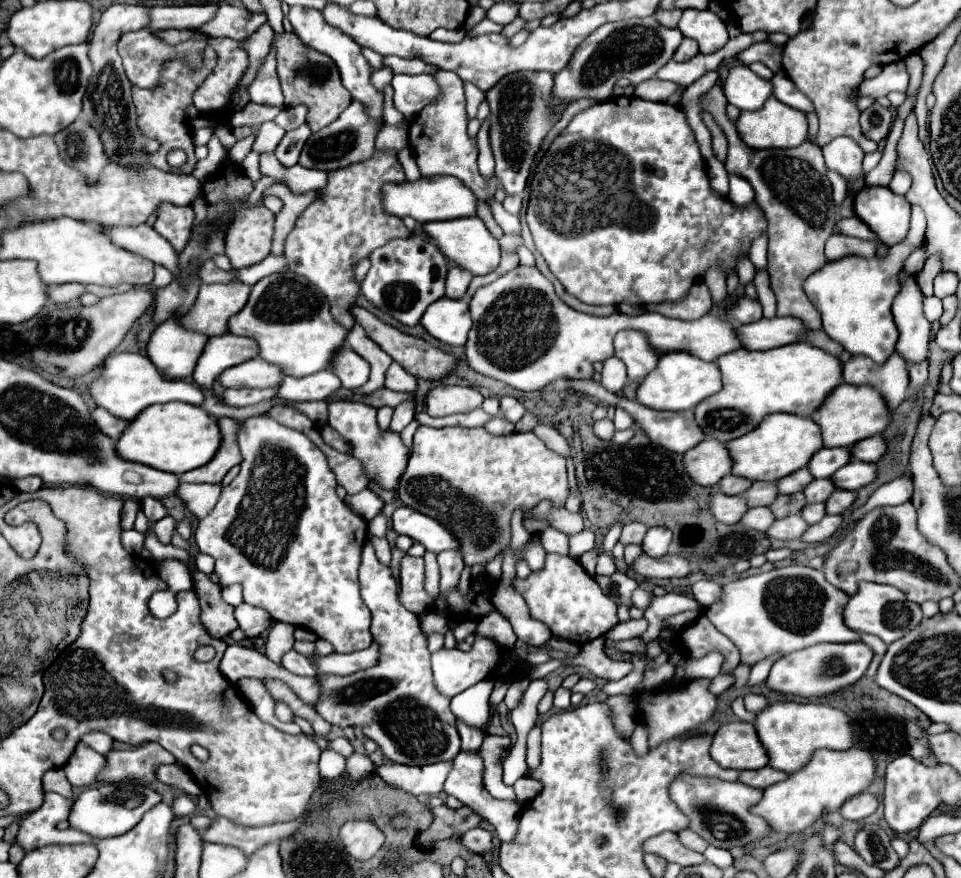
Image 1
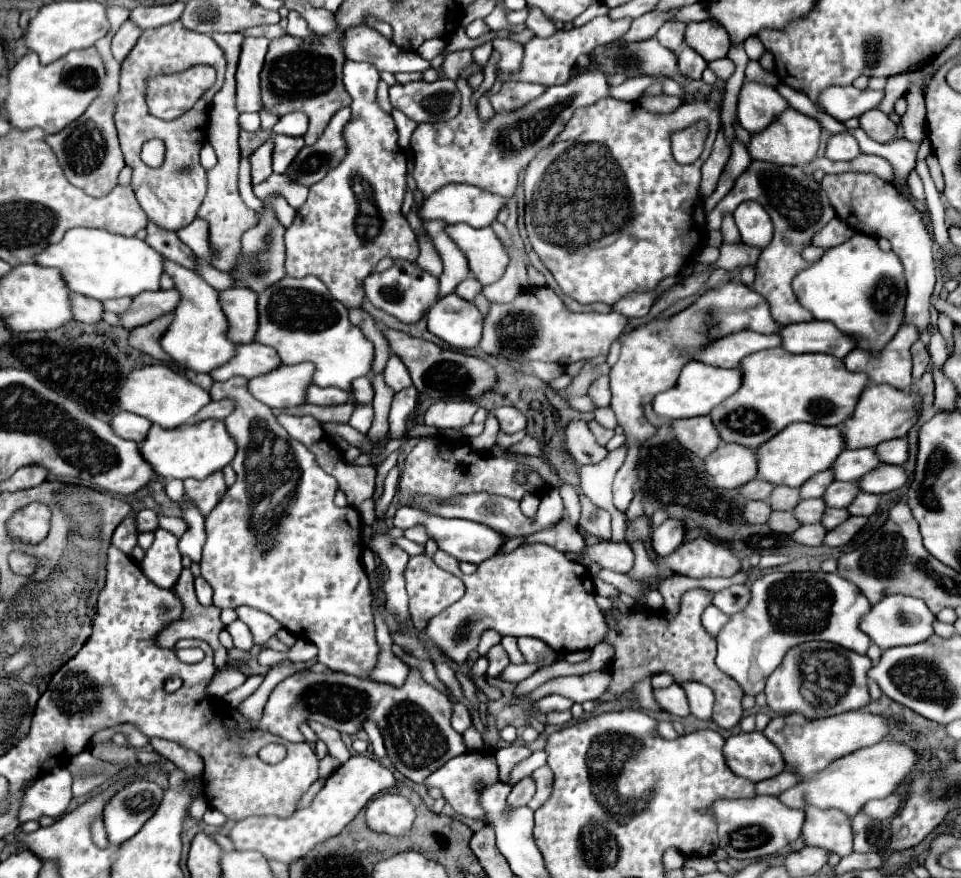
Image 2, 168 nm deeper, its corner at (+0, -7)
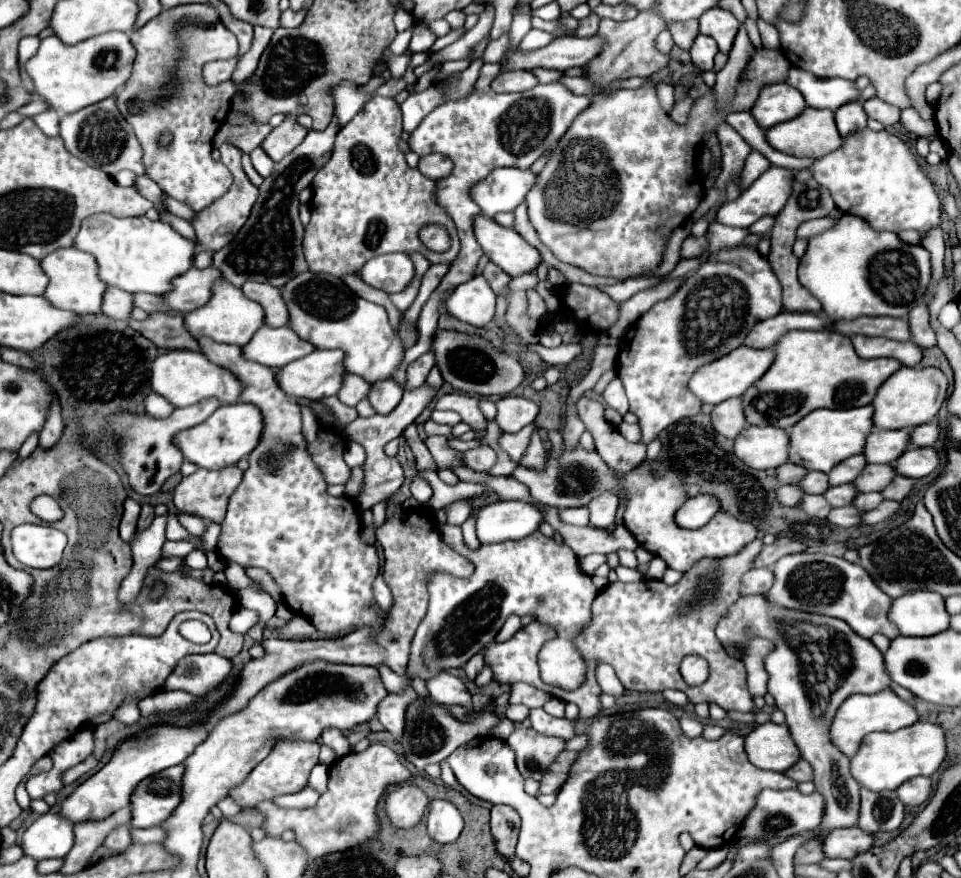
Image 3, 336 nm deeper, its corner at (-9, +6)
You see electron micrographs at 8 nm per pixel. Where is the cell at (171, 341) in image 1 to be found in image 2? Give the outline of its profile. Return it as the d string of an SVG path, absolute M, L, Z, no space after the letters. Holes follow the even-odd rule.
M169 259L163 261L163 269L175 281L175 289L181 293L181 301L175 309L171 325L167 327L159 343L175 363L197 373L209 373L235 355L235 343L227 339L227 319L219 307L217 291L207 285L195 271L189 271Z

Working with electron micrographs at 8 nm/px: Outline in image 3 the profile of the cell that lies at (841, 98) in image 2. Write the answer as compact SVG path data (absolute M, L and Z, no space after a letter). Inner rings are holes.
M790 66L784 82L800 90L806 106L810 108L836 110L838 106L846 104L846 100L860 98L860 90L856 90L854 82L844 78L814 78L814 74L796 66Z

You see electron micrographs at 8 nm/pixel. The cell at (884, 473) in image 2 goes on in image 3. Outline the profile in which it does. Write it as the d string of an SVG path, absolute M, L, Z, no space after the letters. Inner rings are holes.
M908 448L902 458L894 466L898 466L898 474L908 478L924 478L932 474L940 466L940 456L934 448Z

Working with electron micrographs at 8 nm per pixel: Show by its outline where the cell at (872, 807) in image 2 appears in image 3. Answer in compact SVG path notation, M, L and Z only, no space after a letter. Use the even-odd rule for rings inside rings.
M918 776L914 780L904 782L896 790L896 794L898 794L898 798L902 798L902 802L906 806L922 806L932 796L932 780L926 778L926 776Z

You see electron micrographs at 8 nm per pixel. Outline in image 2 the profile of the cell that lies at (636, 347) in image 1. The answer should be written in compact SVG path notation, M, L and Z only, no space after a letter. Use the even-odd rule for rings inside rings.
M725 283L717 291L703 293L691 307L683 309L675 317L667 321L651 321L643 327L633 329L627 335L621 335L621 355L619 361L611 367L611 409L617 415L619 425L625 429L629 451L623 467L615 475L613 483L613 503L619 511L627 511L633 499L633 485L637 481L637 453L643 439L655 435L655 427L645 419L641 405L651 403L655 393L661 393L677 383L677 375L687 359L681 355L683 349L695 351L701 345L725 337L729 333L737 333L743 329L751 329L757 333L777 333L779 323L773 323L769 313L769 303L761 299L753 289L741 283Z

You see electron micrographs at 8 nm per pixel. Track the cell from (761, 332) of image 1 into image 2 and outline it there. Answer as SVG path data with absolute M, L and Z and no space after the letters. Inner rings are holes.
M809 321L793 323L777 331L781 337L781 349L789 353L829 353L837 359L855 349L855 341L833 327L829 321Z

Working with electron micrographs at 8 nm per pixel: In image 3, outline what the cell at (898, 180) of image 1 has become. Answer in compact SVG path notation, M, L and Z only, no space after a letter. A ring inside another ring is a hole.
M844 214L840 220L828 228L826 232L808 240L806 254L798 266L798 280L800 284L810 290L822 304L822 310L830 320L854 320L858 316L892 316L892 318L906 318L912 304L918 304L924 298L926 286L930 282L930 252L916 244L904 244L898 234L894 232L876 232L858 218Z

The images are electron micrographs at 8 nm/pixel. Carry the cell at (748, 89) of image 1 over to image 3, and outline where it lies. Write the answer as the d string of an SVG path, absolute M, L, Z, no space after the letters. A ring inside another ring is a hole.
M786 82L768 84L760 90L760 96L752 108L752 116L756 118L758 126L768 130L780 122L788 122L802 114L806 102L798 90L786 86Z

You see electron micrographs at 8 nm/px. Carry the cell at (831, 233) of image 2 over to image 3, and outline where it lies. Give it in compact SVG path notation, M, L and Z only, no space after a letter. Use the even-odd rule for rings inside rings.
M818 218L818 220L808 220L808 222L802 222L802 226L798 226L798 232L796 232L796 238L812 238L824 230L828 230L828 226L834 224L832 218Z

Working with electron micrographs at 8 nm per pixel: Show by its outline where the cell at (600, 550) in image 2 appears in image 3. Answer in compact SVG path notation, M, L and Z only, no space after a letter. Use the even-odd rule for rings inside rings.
M542 506L546 510L546 522L564 538L564 542L574 550L576 556L586 556L592 552L608 554L608 552L618 552L620 548L626 550L636 550L638 542L636 538L624 528L616 526L610 530L594 528L594 526L572 526L560 520L556 508Z

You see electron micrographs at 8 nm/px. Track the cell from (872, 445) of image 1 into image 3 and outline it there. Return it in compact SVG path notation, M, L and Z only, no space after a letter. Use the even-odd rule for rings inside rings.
M928 422L926 426L916 426L912 430L912 444L914 446L934 446L940 436L940 426Z

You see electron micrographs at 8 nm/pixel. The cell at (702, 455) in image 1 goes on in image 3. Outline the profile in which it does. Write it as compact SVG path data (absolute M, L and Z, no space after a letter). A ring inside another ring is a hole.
M748 426L734 442L734 454L756 470L778 468L788 462L790 436L776 426Z

